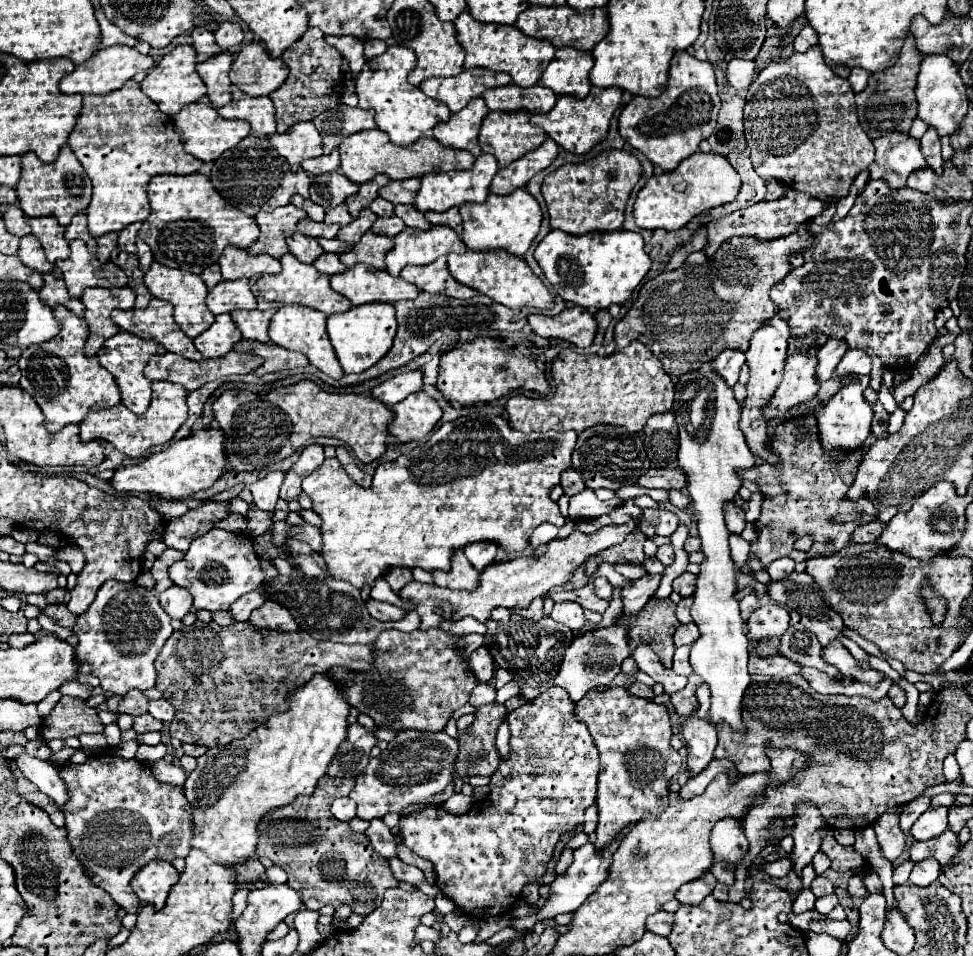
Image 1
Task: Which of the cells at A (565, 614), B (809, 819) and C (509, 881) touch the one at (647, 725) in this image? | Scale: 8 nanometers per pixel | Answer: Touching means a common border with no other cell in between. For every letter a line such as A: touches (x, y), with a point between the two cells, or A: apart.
A: apart
B: apart
C: touches (596, 748)

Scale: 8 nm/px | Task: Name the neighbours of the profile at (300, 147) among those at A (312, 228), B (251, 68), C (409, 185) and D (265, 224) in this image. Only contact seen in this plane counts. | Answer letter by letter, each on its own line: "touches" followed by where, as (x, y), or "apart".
A: apart
B: apart
C: apart
D: apart

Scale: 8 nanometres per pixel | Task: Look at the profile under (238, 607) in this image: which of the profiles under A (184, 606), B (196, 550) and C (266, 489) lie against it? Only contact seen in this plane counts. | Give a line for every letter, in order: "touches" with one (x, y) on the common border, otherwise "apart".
A: apart
B: touches (242, 596)
C: apart

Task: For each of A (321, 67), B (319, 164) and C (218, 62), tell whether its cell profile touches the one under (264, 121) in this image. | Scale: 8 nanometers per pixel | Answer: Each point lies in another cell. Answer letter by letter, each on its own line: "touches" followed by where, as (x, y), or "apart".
A: touches (275, 112)
B: apart
C: touches (230, 99)

